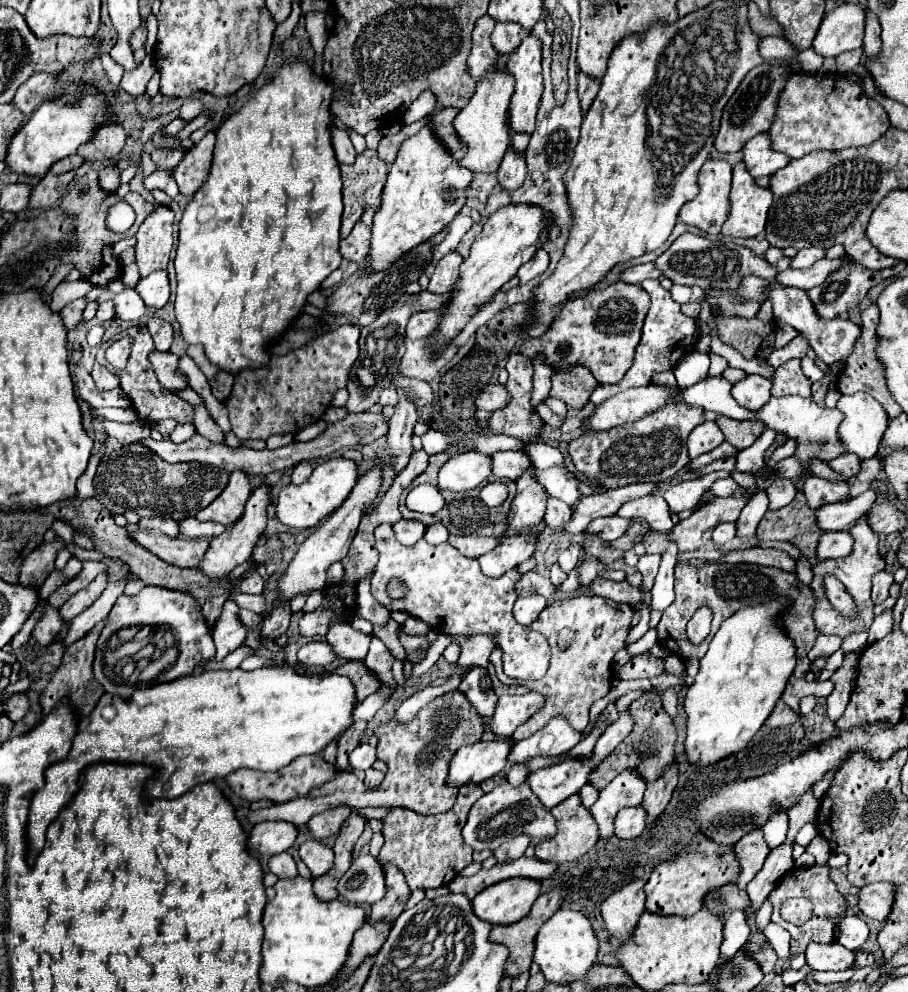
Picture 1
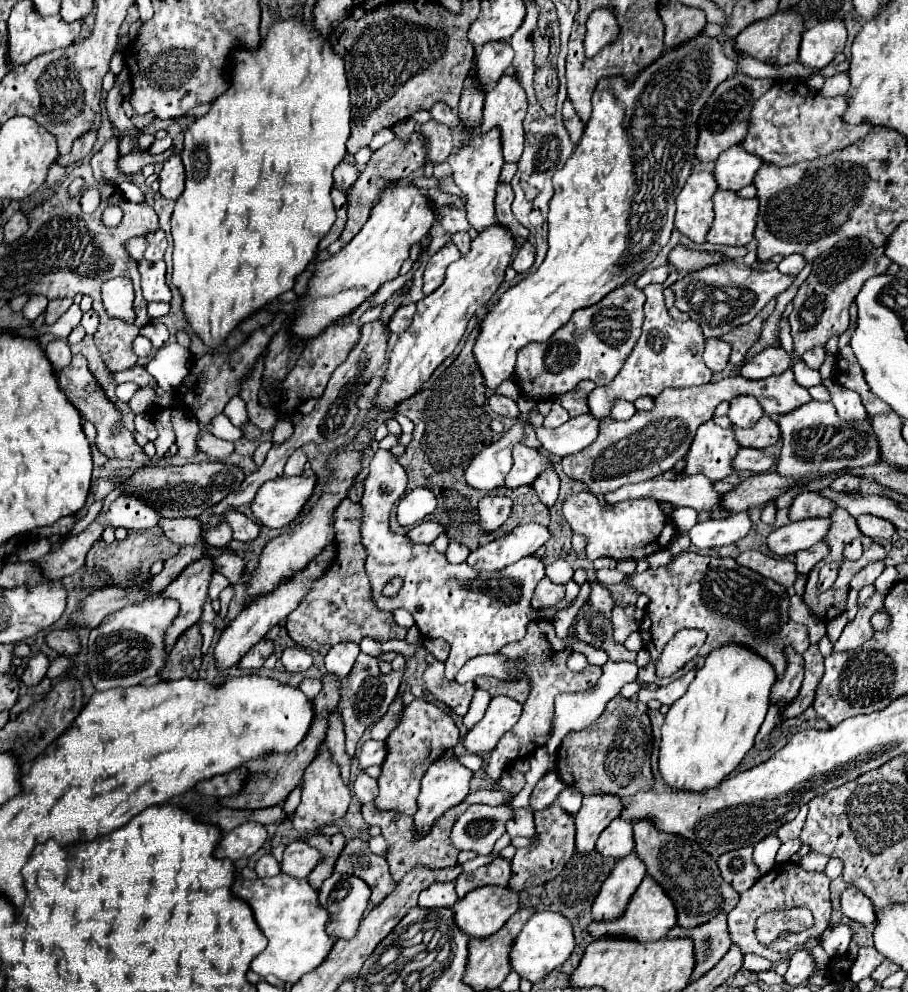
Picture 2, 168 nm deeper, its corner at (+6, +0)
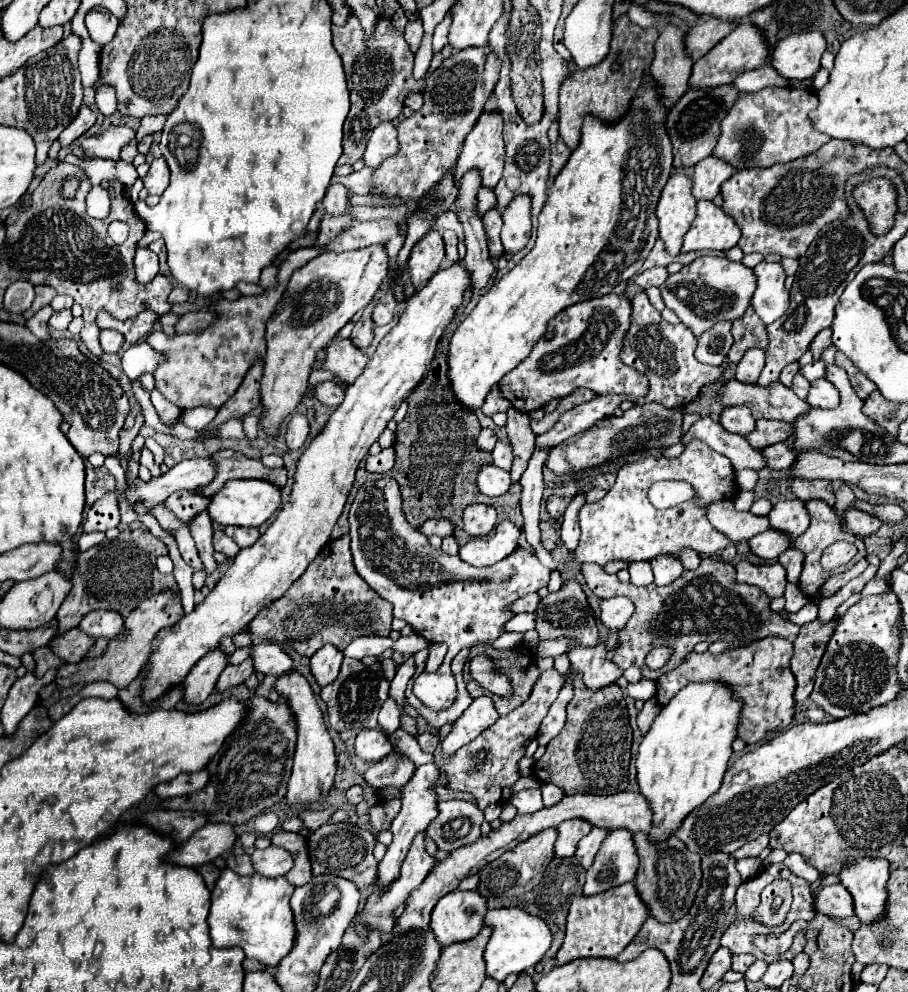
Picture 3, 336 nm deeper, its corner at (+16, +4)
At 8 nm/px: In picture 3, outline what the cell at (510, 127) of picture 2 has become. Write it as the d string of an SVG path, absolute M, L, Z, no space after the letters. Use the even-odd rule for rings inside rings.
M482 114L476 128L468 134L464 148L458 156L454 170L454 184L468 170L478 170L482 186L494 188L502 178L504 168L504 140L502 140L502 120L500 114Z

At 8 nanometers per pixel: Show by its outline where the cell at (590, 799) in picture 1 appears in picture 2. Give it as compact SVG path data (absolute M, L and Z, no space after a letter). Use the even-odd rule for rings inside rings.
M568 786L568 788L564 788L564 792L560 792L558 804L560 804L566 812L576 814L578 808L580 808L580 804L582 804L582 792L578 792L574 786Z

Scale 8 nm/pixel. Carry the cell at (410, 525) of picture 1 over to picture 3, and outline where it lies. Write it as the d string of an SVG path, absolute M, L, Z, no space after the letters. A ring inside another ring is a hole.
M436 518L436 520L426 520L422 526L420 526L420 532L424 536L432 536L432 534L438 534L442 538L446 536L452 536L454 534L454 524L448 522L446 518Z

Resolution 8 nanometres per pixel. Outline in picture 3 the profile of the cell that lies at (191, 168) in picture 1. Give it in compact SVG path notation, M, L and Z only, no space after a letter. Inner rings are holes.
M158 158L150 164L150 170L148 174L144 176L144 188L150 192L150 194L156 194L156 196L162 196L162 192L168 188L168 178L170 178L170 170L168 170L168 164L164 158Z

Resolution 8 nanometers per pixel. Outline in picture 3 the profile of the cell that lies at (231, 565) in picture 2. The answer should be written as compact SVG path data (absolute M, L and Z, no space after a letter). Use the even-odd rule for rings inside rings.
M208 512L196 514L196 516L190 520L188 528L190 528L190 534L192 534L194 542L196 542L198 556L200 556L200 560L202 560L202 564L204 564L204 570L206 570L208 574L214 572L218 564L216 564L216 560L214 560L214 548L212 548L212 534L214 534L214 530L212 530L212 522L210 522Z

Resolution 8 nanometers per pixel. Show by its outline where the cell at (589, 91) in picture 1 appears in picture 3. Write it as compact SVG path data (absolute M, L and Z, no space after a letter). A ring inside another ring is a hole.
M552 122L548 136L550 136L550 146L552 146L552 152L550 152L550 180L554 180L560 174L560 170L564 168L564 164L568 162L570 152L566 148L566 144L560 140L556 122Z

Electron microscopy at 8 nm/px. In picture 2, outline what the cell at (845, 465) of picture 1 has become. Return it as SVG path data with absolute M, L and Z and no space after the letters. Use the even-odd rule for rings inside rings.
M844 472L844 474L840 474L840 476L836 476L836 478L832 480L830 488L838 490L838 492L848 492L848 490L858 490L858 484L860 484L858 476Z

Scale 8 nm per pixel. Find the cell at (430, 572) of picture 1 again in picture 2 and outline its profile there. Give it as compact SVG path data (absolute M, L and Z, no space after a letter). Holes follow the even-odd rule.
M378 448L378 452L374 454L374 458L370 462L370 474L368 474L364 486L366 486L366 490L364 490L364 496L362 496L362 506L364 506L362 544L366 544L366 550L368 550L366 572L368 572L370 586L372 586L372 600L380 610L406 608L414 616L414 622L416 622L416 626L418 626L418 630L422 632L424 638L442 638L450 644L452 656L448 656L448 660L446 660L446 678L448 680L454 680L456 672L470 658L480 656L480 654L494 654L504 644L520 642L524 638L526 626L530 622L528 606L530 606L536 584L544 578L542 560L536 560L534 556L526 556L526 558L518 560L516 564L512 564L510 568L504 568L502 572L476 572L466 562L450 564L444 554L434 550L434 546L414 544L414 542L406 540L406 536L398 536L398 534L390 532L390 526L388 526L390 508L394 506L396 500L400 500L400 496L406 490L406 470L398 464L392 450ZM392 576L402 576L404 586L398 592L398 596L384 598L382 588L386 586L386 582Z

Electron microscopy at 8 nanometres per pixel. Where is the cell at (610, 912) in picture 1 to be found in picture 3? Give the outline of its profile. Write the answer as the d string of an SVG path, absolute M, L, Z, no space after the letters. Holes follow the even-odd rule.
M618 828L610 830L604 838L594 864L586 872L584 894L600 894L608 888L632 882L638 868L638 854L632 832Z

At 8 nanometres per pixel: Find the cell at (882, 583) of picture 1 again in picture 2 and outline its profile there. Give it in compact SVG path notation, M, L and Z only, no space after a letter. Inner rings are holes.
M884 562L868 564L866 568L862 568L862 572L858 572L858 576L854 576L854 580L850 582L850 588L854 588L854 590L862 590L864 586L874 584L874 580L882 574L882 570L884 570Z

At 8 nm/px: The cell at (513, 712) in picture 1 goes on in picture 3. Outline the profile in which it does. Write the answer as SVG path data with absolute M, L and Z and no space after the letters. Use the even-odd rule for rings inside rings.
M490 696L476 698L466 712L454 722L450 734L442 740L442 752L446 756L452 756L458 748L472 742L480 732L484 732L488 726L492 726L498 720L498 714L494 710Z

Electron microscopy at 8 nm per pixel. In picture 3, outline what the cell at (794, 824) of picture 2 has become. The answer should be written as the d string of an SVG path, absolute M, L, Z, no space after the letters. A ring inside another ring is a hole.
M762 834L762 836L758 836L754 842L744 844L738 852L732 852L730 856L732 856L734 860L742 860L742 858L748 858L748 856L758 856L766 846L768 846L768 834Z

